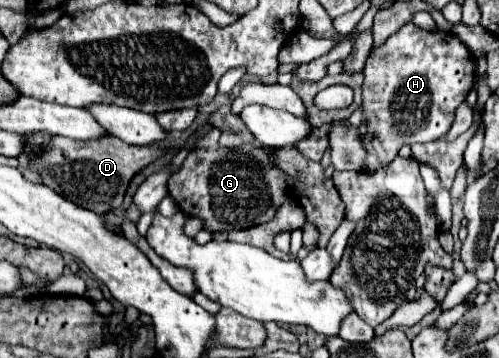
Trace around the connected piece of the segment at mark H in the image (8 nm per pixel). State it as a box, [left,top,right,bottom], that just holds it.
[362,23,474,173]

